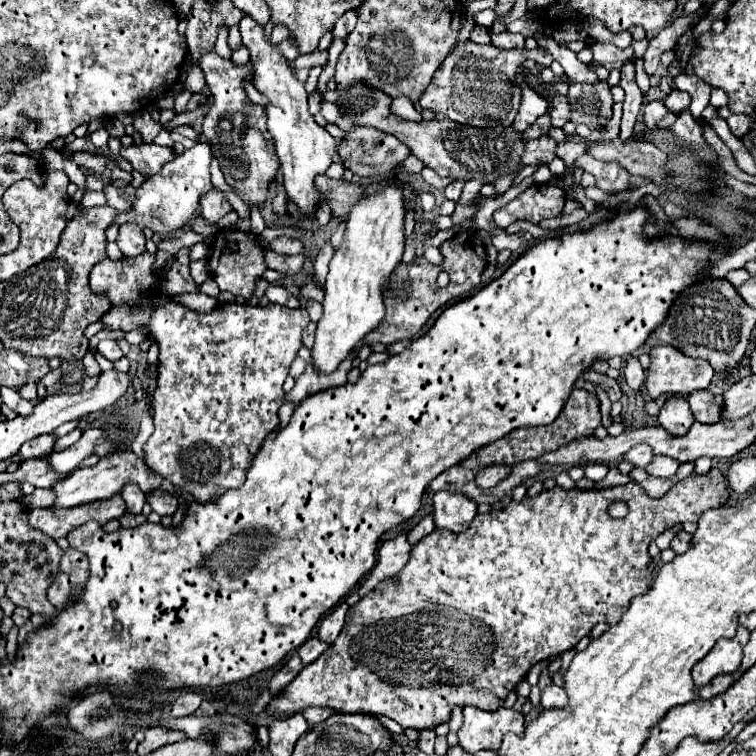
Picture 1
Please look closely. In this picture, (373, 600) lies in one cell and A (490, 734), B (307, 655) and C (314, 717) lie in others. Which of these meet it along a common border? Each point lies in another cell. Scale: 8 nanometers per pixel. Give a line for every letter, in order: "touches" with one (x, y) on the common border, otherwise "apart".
A: touches (482, 708)
B: touches (318, 658)
C: touches (319, 706)

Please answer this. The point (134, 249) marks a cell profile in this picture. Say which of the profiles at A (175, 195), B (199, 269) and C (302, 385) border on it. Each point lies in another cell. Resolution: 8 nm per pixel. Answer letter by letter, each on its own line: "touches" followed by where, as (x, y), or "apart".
A: touches (132, 222)
B: apart
C: apart

